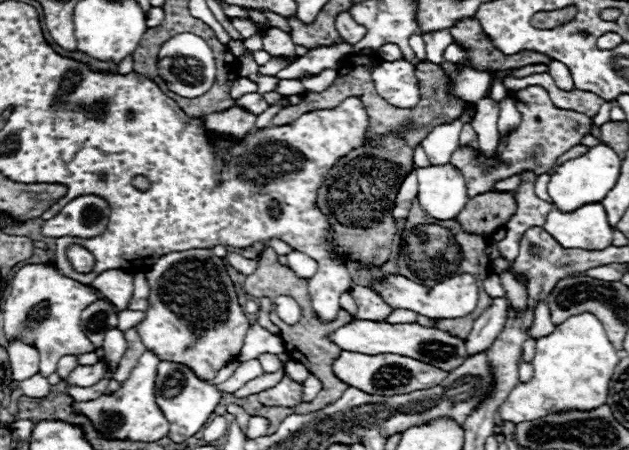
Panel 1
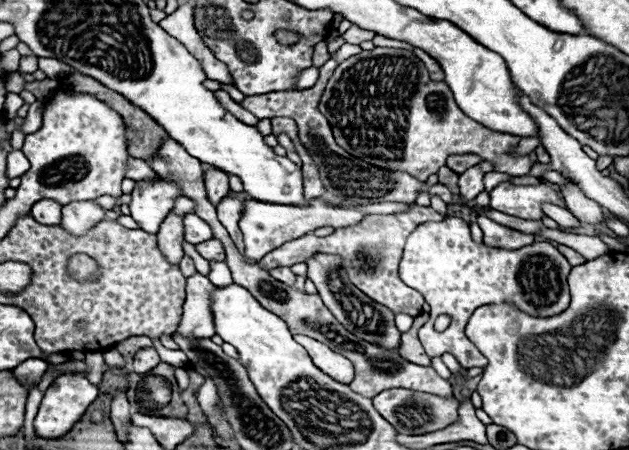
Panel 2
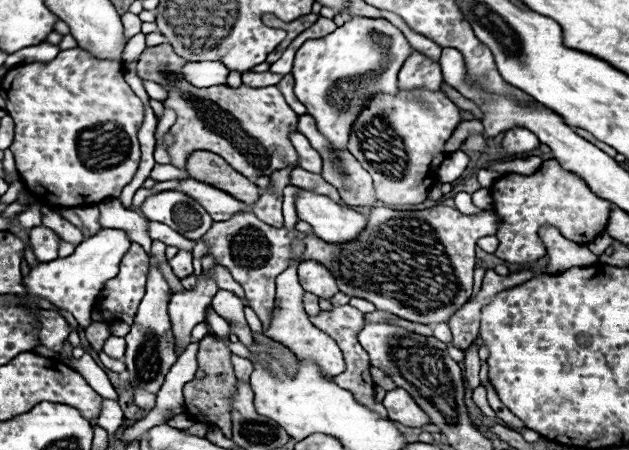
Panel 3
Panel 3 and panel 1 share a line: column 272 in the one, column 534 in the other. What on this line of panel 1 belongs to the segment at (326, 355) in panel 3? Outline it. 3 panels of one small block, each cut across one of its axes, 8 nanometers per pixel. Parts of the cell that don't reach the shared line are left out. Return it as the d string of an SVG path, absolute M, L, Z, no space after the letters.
M546 300L544 302L538 302L536 304L536 310L534 310L534 322L532 322L532 328L530 328L530 338L542 338L542 336L548 336L550 332L554 332L554 322L550 320L550 310L548 310L548 304Z

